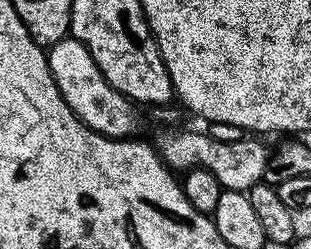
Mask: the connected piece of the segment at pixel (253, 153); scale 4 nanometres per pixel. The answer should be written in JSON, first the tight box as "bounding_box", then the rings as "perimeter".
{"bounding_box":[154,130,270,191],"perimeter":[[[172,130],[154,138],[154,145],[160,151],[168,169],[173,172],[205,170],[218,176],[218,184],[225,190],[248,191],[251,186],[261,185],[270,153],[259,137],[245,136],[242,140],[214,140],[207,132],[196,130]]]}

